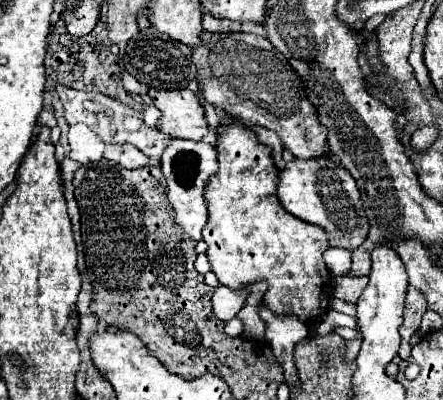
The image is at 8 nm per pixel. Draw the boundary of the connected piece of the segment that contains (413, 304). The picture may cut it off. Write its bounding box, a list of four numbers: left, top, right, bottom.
[399,287,427,359]

